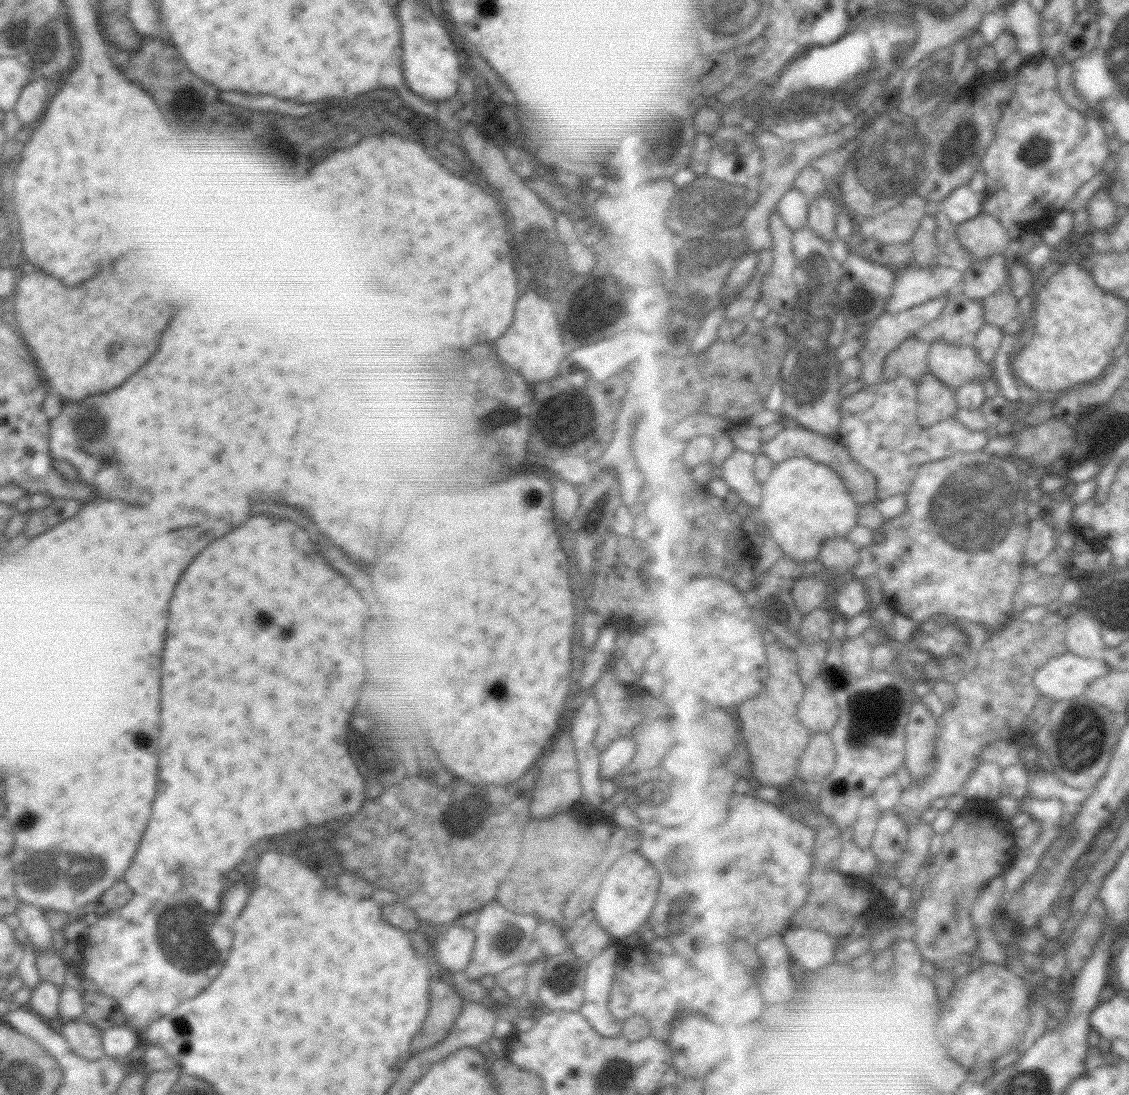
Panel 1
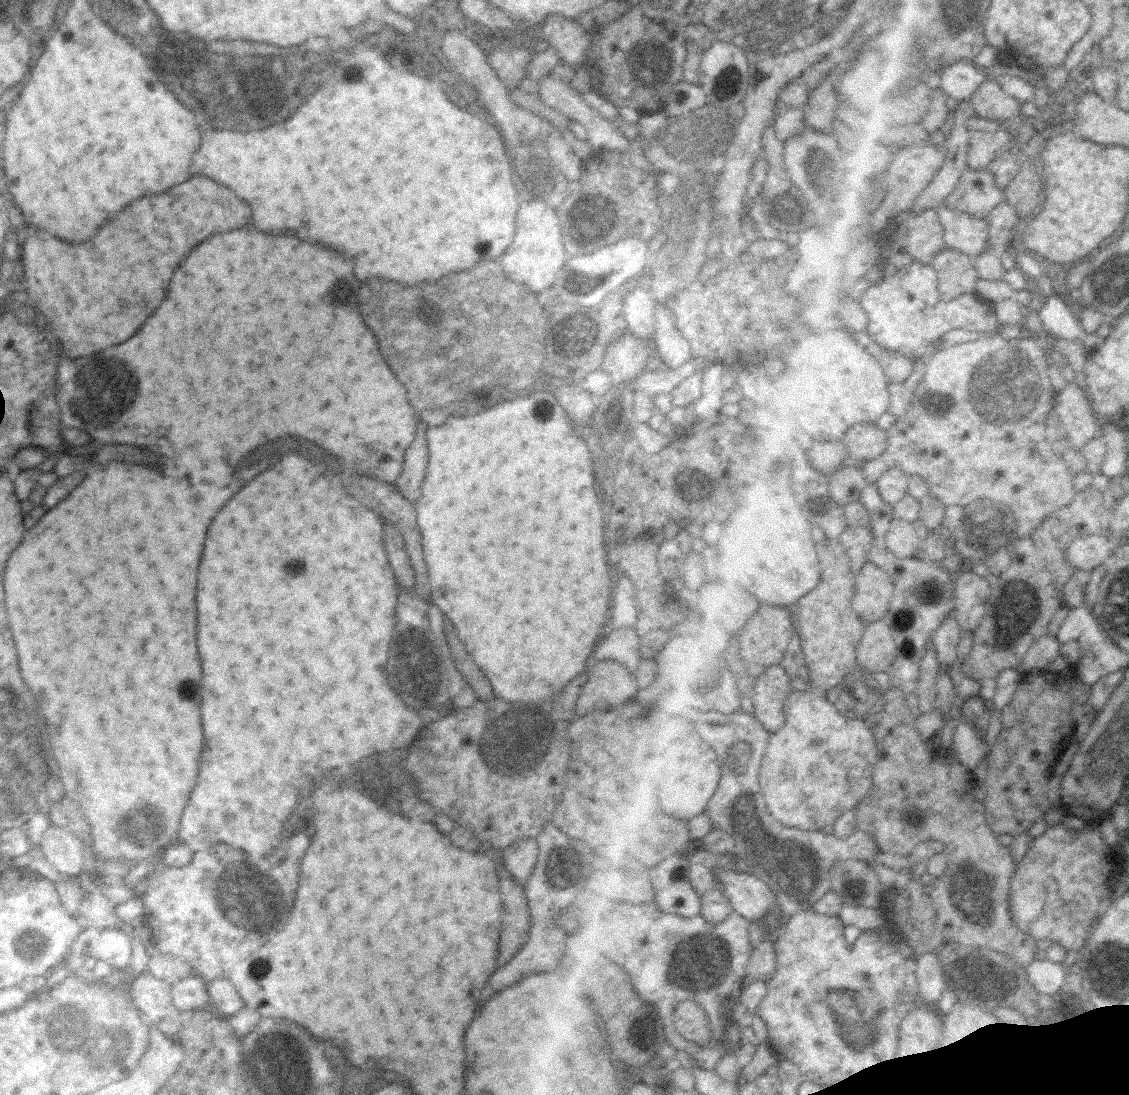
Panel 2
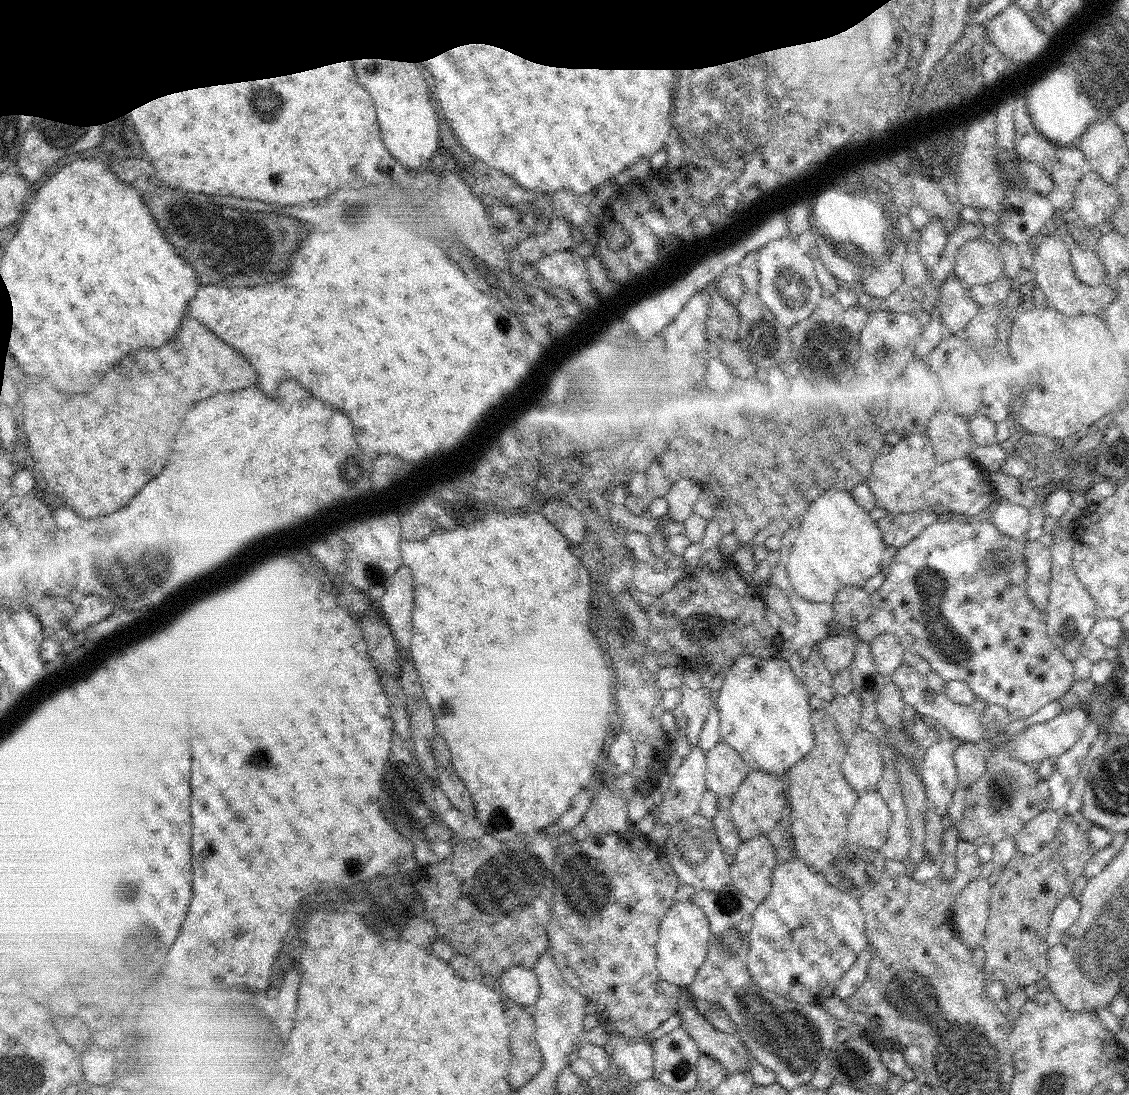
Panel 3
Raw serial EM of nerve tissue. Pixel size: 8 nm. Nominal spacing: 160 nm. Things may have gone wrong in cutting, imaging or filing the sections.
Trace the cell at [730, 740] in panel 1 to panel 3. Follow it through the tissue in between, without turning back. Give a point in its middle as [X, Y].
[758, 806]

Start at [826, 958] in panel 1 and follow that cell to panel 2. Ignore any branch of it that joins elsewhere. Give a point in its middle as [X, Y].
[796, 864]

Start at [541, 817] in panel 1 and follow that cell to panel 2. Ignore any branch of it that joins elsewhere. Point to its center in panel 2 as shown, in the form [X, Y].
[611, 685]

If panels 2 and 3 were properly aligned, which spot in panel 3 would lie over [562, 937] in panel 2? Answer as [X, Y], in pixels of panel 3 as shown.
[556, 1085]

